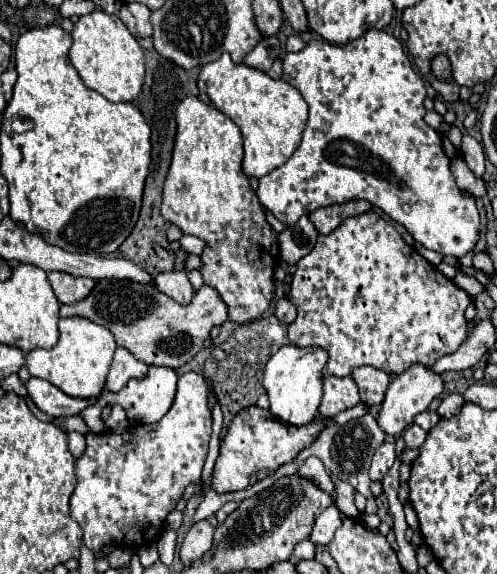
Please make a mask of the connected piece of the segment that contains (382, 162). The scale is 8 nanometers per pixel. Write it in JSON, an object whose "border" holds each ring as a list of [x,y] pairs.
{"border":[[[368,30],[344,46],[326,40],[310,40],[304,50],[286,54],[282,78],[298,88],[308,102],[310,114],[296,152],[286,164],[260,180],[260,204],[272,212],[274,218],[290,226],[298,222],[302,214],[310,214],[322,206],[368,200],[402,224],[414,240],[428,250],[448,256],[464,256],[474,248],[480,230],[476,202],[474,198],[460,194],[460,188],[450,174],[450,160],[442,150],[442,136],[424,122],[426,88],[422,78],[412,70],[398,38],[384,30]]]}

